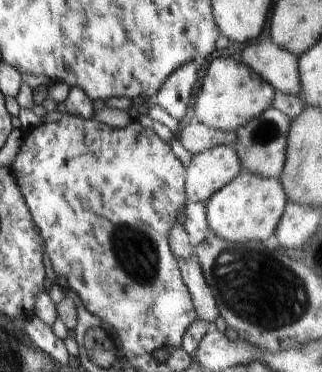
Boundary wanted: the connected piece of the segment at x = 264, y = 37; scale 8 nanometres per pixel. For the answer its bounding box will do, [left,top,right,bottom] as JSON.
[239,23,301,96]

